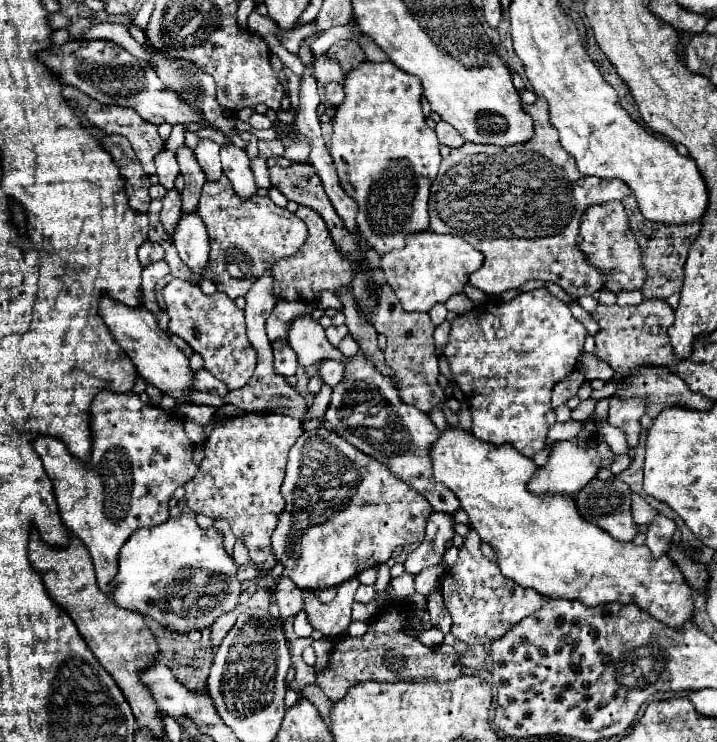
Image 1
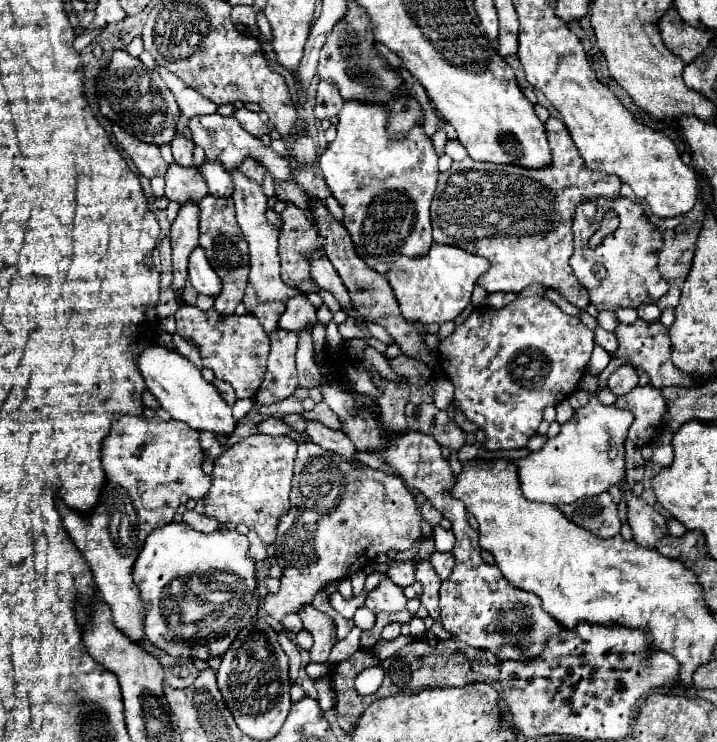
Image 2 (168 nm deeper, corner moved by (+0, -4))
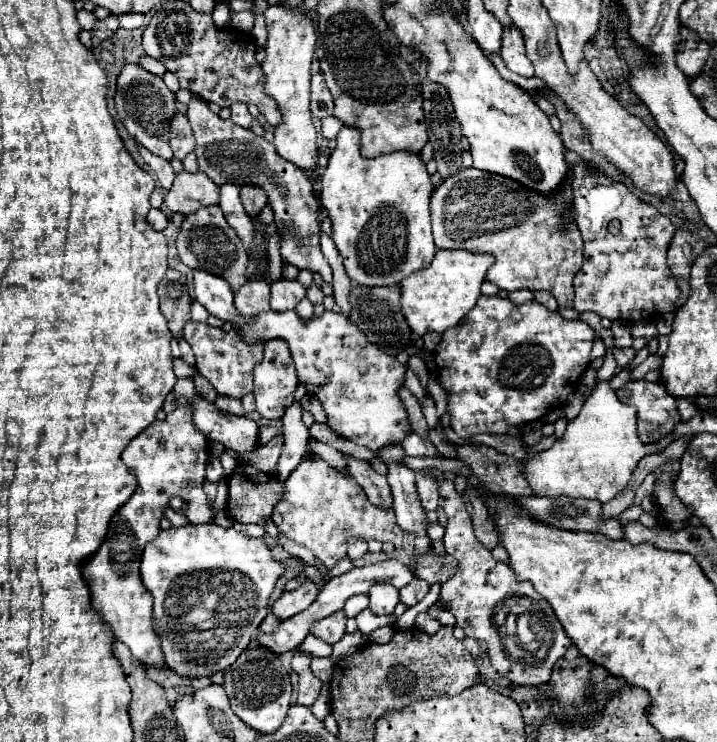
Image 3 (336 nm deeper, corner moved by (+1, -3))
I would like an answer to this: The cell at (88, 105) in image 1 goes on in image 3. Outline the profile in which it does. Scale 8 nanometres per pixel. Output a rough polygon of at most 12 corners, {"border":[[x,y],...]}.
{"border":[[140,146],[142,158],[150,164],[158,182],[168,190],[174,170],[168,160],[154,156]]}

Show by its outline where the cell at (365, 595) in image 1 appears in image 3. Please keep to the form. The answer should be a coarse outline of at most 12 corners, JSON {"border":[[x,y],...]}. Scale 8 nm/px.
{"border":[[374,584],[368,592],[370,610],[378,616],[394,614],[398,590]]}

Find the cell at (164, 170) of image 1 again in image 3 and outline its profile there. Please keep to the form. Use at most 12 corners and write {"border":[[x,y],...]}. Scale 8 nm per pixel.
{"border":[[182,172],[166,196],[170,212],[192,214],[220,202],[206,174]]}

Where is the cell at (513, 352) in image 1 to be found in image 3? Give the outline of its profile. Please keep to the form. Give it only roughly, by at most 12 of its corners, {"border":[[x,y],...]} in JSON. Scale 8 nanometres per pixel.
{"border":[[480,296],[434,352],[462,438],[564,406],[586,322]]}

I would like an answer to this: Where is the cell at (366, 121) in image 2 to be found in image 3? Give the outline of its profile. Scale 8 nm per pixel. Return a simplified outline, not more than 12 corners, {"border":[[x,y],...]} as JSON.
{"border":[[342,128],[320,204],[346,274],[430,266],[434,186],[418,154],[360,156]]}

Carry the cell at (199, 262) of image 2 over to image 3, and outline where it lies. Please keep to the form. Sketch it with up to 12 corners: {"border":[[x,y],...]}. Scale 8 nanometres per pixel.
{"border":[[230,284],[194,296],[248,344],[284,340],[334,434],[380,450],[412,432],[406,366],[342,312],[248,318]]}

